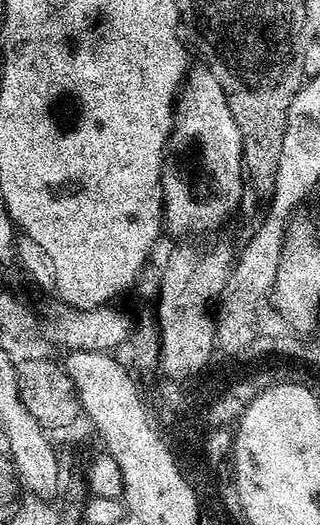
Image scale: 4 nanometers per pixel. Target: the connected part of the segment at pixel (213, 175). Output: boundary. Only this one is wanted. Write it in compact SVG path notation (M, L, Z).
M207 68L190 69L175 103L173 131L161 166L163 226L173 234L217 230L237 210L243 186L243 140L219 80Z

